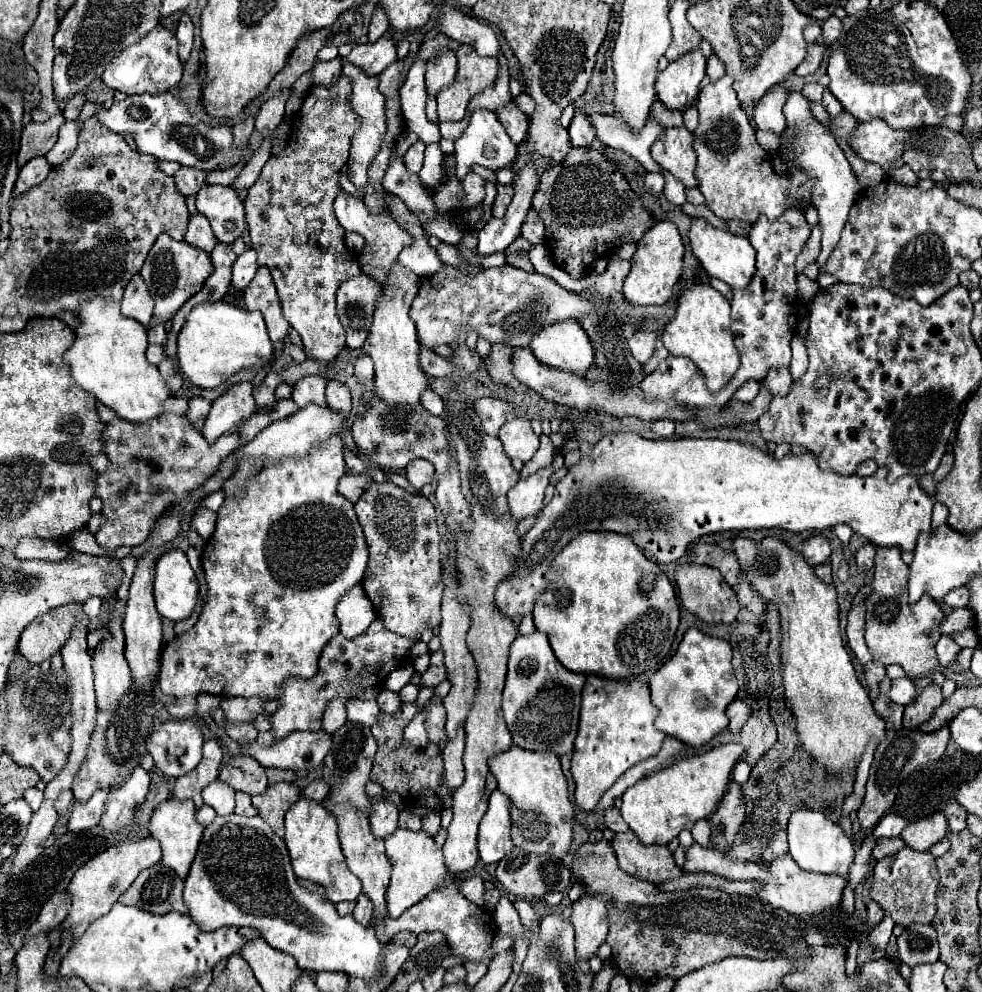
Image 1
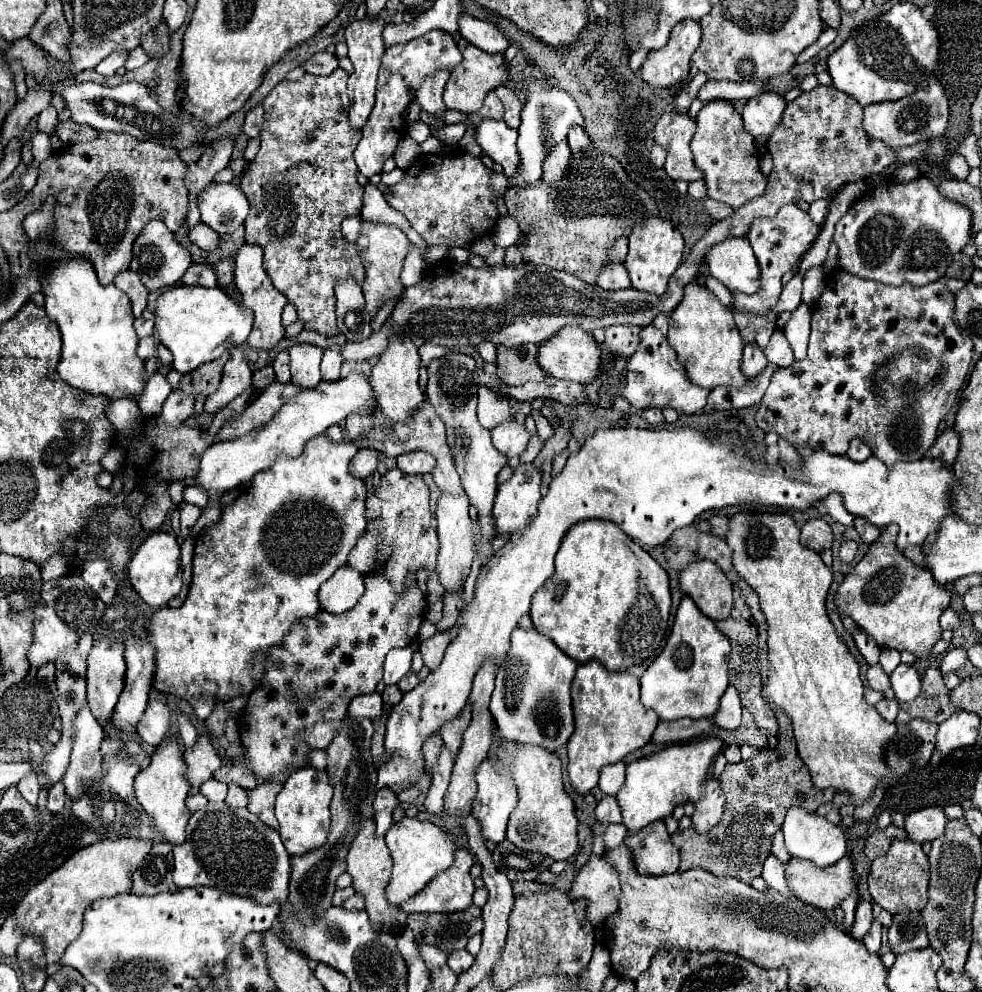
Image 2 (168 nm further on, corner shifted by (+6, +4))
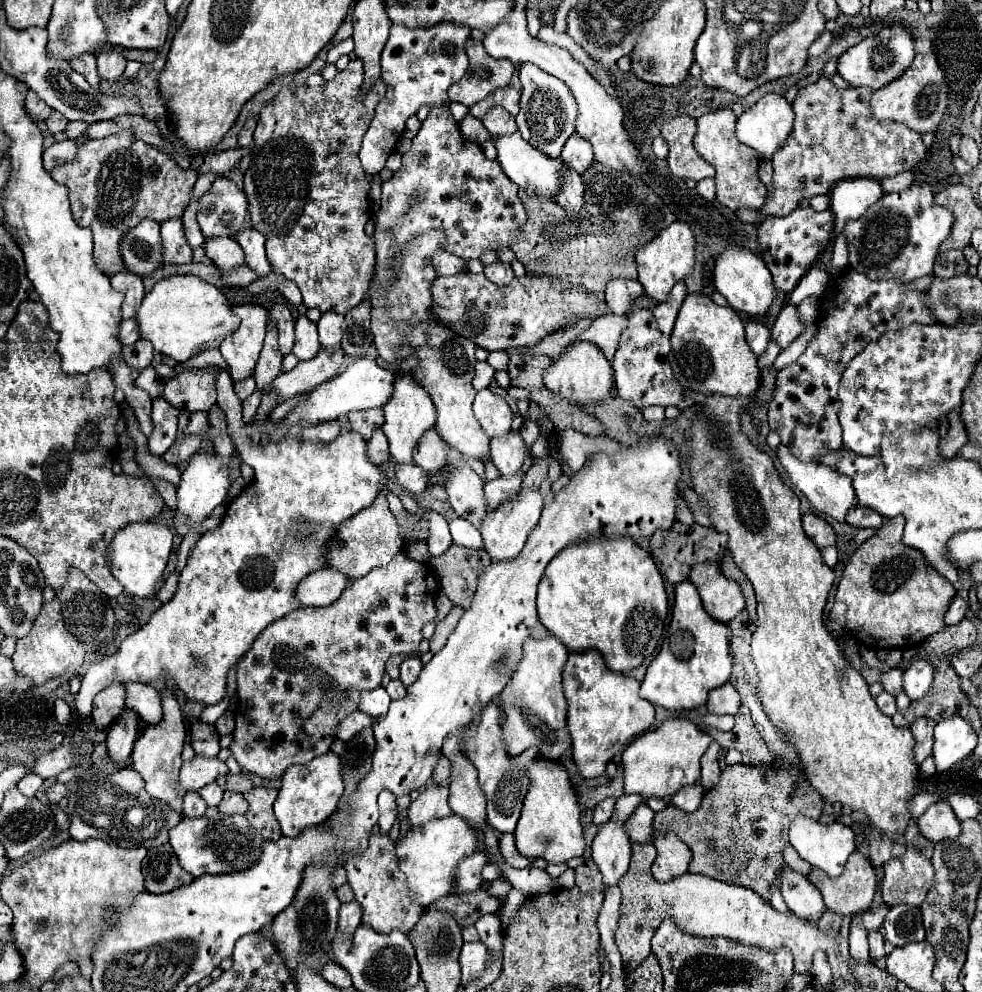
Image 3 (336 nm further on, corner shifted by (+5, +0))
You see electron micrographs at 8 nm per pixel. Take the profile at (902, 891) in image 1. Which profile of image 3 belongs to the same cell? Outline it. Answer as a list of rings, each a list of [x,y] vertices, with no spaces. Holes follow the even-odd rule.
[[[907,846],[905,856],[889,860],[881,882],[881,896],[887,906],[921,906],[933,884],[933,866],[917,848]]]

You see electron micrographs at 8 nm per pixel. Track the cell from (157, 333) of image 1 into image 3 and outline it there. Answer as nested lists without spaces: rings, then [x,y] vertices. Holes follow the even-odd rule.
[[[123,320],[119,324],[119,332],[117,332],[117,338],[121,344],[135,344],[139,340],[139,330],[135,326],[135,320]]]

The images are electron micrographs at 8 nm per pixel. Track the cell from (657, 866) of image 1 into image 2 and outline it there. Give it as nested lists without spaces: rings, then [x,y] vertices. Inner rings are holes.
[[[652,822],[636,834],[628,834],[624,844],[632,852],[632,860],[640,874],[662,876],[678,870],[678,850],[672,846],[664,822]]]

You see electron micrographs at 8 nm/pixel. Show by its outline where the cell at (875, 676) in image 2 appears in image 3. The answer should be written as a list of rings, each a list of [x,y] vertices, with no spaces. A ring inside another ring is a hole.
[[[891,668],[889,672],[883,674],[883,690],[887,690],[889,694],[897,696],[903,692],[903,670],[901,668]]]

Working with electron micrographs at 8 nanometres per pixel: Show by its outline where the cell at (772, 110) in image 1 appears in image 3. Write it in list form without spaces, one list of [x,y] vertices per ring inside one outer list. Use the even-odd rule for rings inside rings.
[[[765,94],[737,118],[737,138],[757,150],[761,158],[771,158],[791,134],[793,118],[793,106],[785,96]]]

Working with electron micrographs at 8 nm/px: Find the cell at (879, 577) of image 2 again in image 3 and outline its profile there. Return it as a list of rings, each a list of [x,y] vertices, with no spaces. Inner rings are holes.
[[[903,516],[883,522],[849,558],[835,592],[829,618],[847,628],[869,648],[915,648],[933,632],[943,630],[945,612],[955,598],[953,584],[943,578],[923,556],[923,552],[903,544]]]

